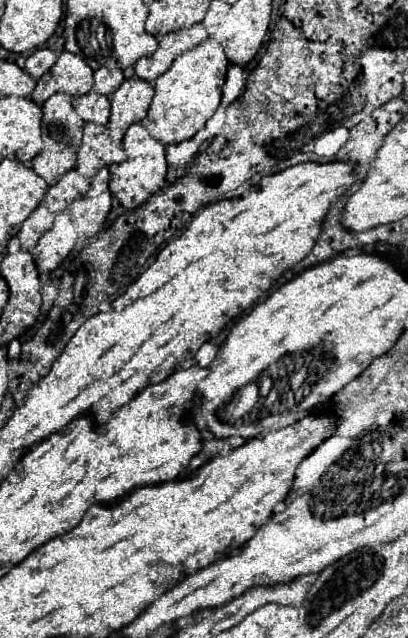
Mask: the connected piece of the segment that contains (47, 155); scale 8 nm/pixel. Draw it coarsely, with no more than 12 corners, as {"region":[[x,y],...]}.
{"region":[[39,151],[35,171],[53,181],[77,163],[75,151]]}

